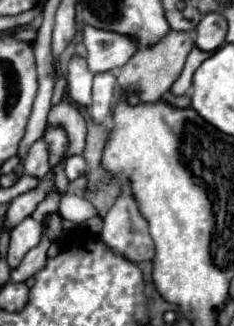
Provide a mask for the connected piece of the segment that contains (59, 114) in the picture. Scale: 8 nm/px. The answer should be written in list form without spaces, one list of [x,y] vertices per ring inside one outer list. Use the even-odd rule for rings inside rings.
[[[67,93],[63,95],[61,103],[51,107],[49,111],[49,125],[53,127],[61,127],[67,131],[67,151],[65,151],[65,157],[61,159],[61,167],[65,165],[65,159],[71,157],[71,155],[81,155],[83,153],[83,147],[85,147],[85,135],[87,135],[87,123],[83,119],[83,115],[79,113],[79,109],[75,105],[71,105]]]

